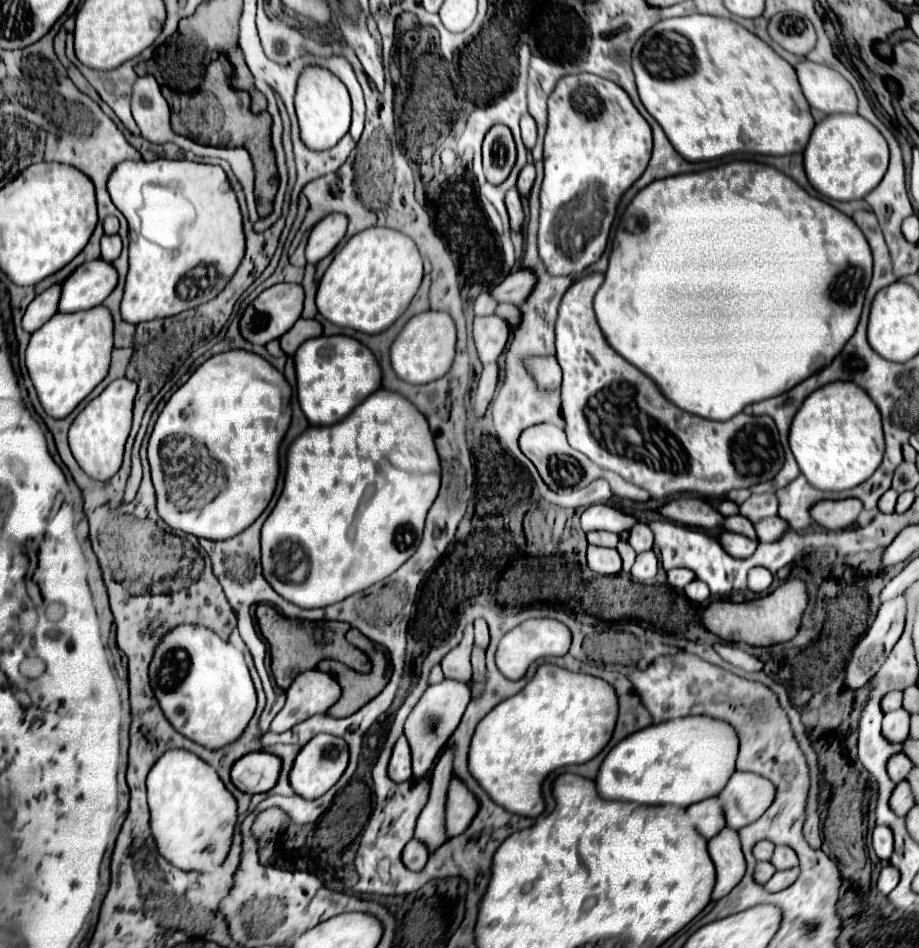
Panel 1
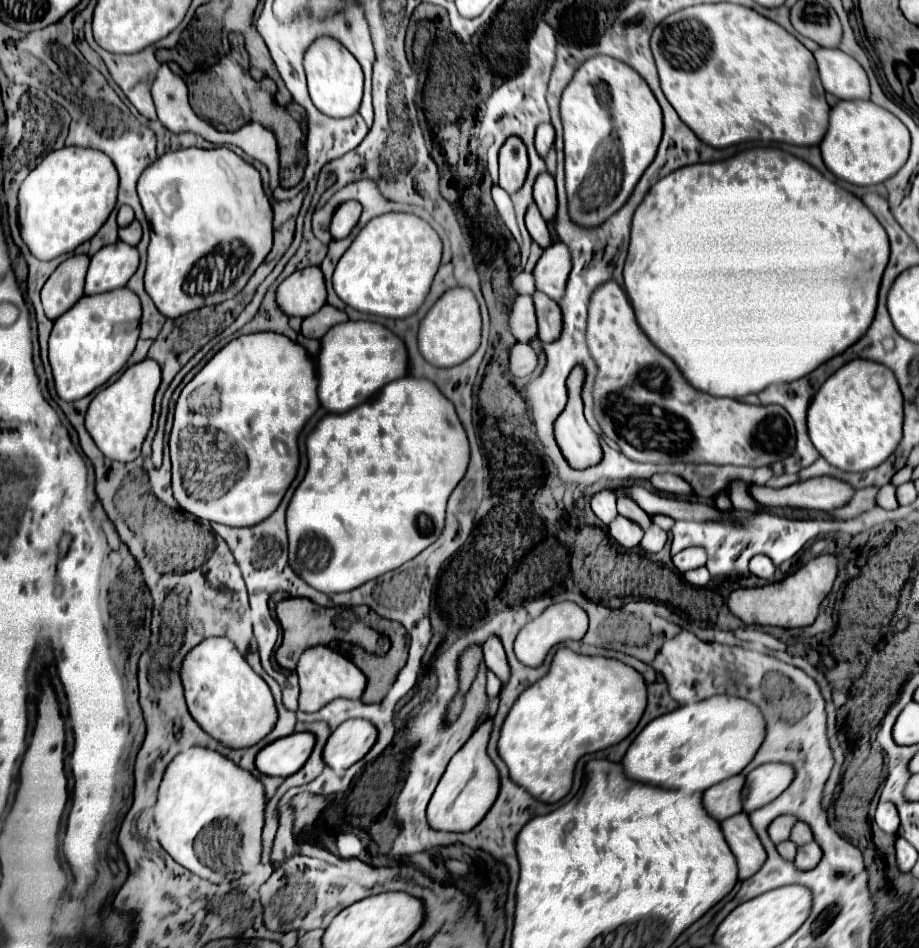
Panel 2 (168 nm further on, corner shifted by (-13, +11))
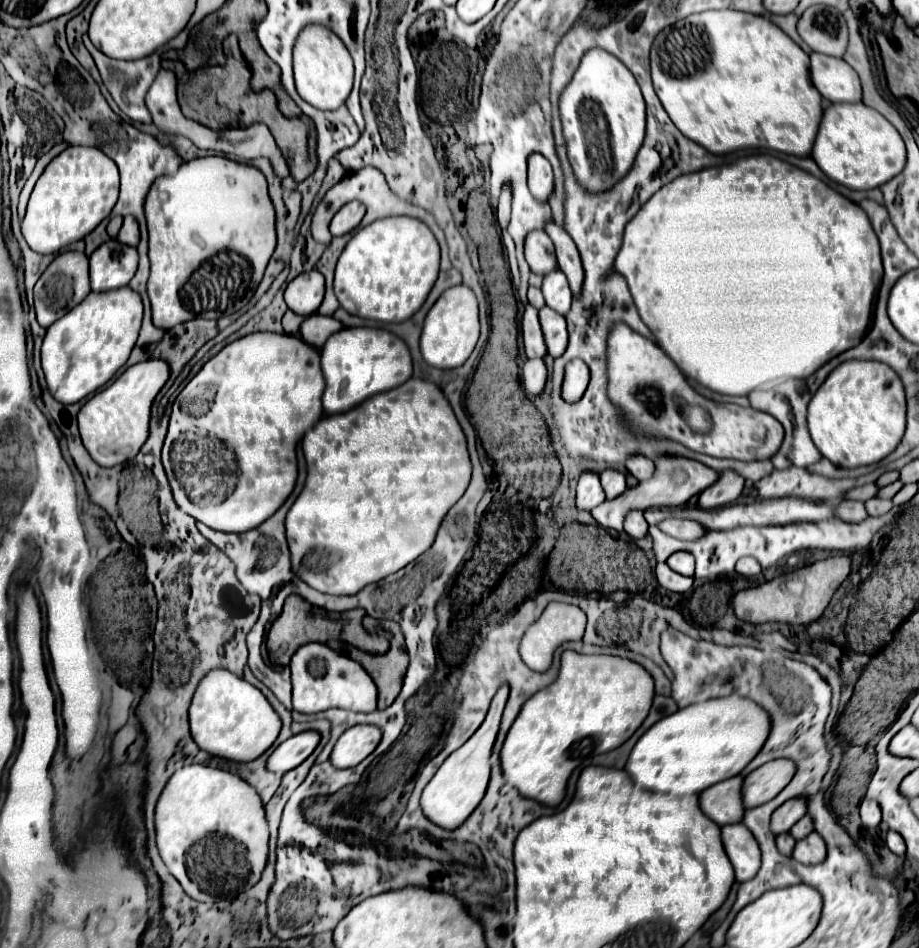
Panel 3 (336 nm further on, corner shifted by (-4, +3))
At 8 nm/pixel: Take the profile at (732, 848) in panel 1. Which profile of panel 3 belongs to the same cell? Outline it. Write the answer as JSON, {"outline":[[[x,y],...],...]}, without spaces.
{"outline":[[[735,823],[735,825],[725,825],[721,829],[721,835],[727,857],[735,867],[735,879],[739,883],[753,879],[761,867],[761,849],[753,833],[743,823]]]}

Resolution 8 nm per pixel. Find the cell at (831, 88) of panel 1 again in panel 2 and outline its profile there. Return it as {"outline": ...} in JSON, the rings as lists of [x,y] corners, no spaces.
{"outline":[[[840,49],[814,51],[826,93],[838,99],[870,99],[870,83],[862,65]]]}

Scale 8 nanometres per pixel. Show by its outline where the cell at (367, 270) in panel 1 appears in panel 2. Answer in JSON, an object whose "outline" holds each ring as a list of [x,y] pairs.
{"outline":[[[386,213],[366,223],[354,243],[342,255],[334,271],[334,291],[352,309],[402,319],[418,311],[426,299],[442,257],[438,233],[420,217]]]}

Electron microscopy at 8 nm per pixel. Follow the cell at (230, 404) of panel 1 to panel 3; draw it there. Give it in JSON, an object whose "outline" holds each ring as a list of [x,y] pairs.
{"outline":[[[251,333],[223,347],[213,359],[209,359],[201,367],[201,371],[189,381],[189,385],[175,399],[169,429],[175,435],[195,429],[217,435],[231,451],[237,453],[241,475],[233,493],[215,505],[213,503],[197,505],[197,499],[193,499],[195,497],[193,489],[189,489],[191,495],[181,495],[187,499],[177,501],[183,507],[183,511],[211,529],[227,533],[229,531],[243,533],[247,529],[259,527],[267,517],[271,517],[271,513],[275,513],[275,509],[279,509],[295,489],[297,481],[295,447],[303,437],[303,433],[307,431],[307,427],[315,425],[315,421],[319,421],[323,415],[323,405],[319,397],[323,397],[323,371],[319,365],[319,349],[307,345],[303,339],[297,339],[287,333]]]}

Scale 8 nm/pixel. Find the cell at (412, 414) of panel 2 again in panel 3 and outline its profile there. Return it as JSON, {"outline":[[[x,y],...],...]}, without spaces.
{"outline":[[[409,379],[401,387],[379,393],[347,413],[323,417],[313,429],[309,429],[305,433],[303,453],[307,459],[309,473],[307,473],[305,489],[301,491],[301,495],[297,497],[297,501],[293,503],[293,507],[287,513],[287,521],[285,521],[287,541],[289,541],[289,549],[291,549],[293,573],[301,581],[305,581],[309,587],[313,587],[321,593],[329,593],[329,595],[355,595],[365,585],[381,581],[391,573],[397,573],[399,569],[403,569],[411,561],[415,561],[419,555],[423,555],[433,545],[443,517],[463,497],[463,493],[471,481],[471,459],[469,459],[469,449],[467,449],[467,437],[447,401],[447,397],[443,397],[443,391],[435,383],[429,383],[423,379]]]}

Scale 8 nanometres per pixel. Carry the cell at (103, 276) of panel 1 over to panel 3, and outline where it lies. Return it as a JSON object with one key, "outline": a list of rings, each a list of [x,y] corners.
{"outline":[[[109,239],[99,245],[91,259],[91,289],[109,291],[129,285],[137,271],[137,249]]]}

